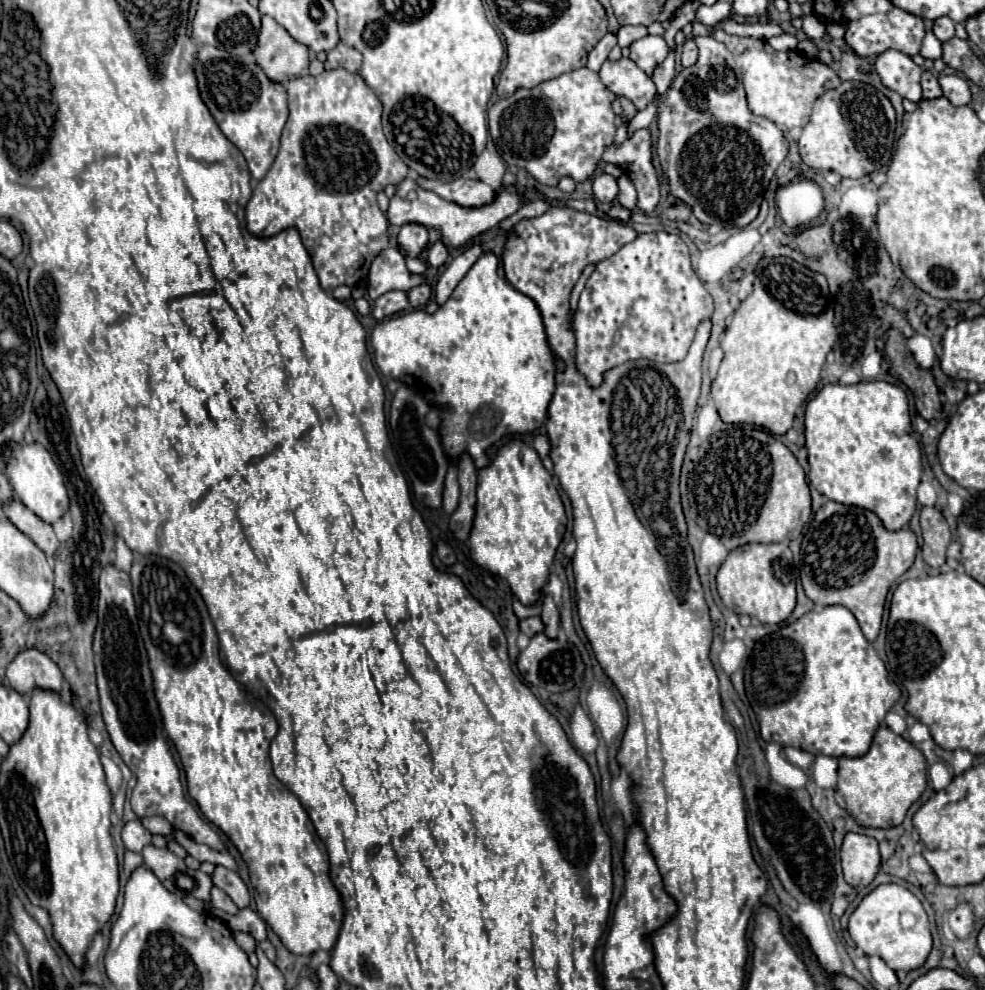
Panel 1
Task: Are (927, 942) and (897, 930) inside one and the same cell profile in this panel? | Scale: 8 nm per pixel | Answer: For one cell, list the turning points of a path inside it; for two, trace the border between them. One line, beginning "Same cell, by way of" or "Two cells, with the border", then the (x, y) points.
Same cell, by way of (919, 941)

